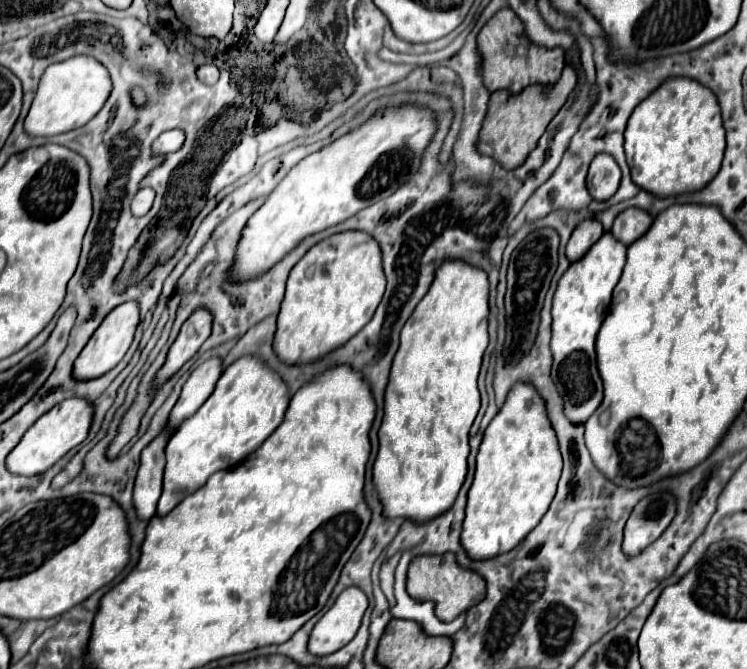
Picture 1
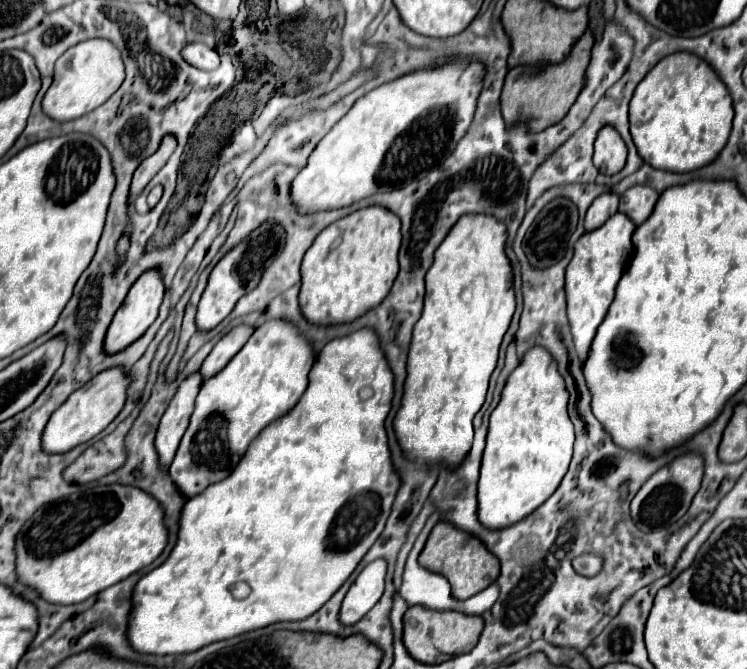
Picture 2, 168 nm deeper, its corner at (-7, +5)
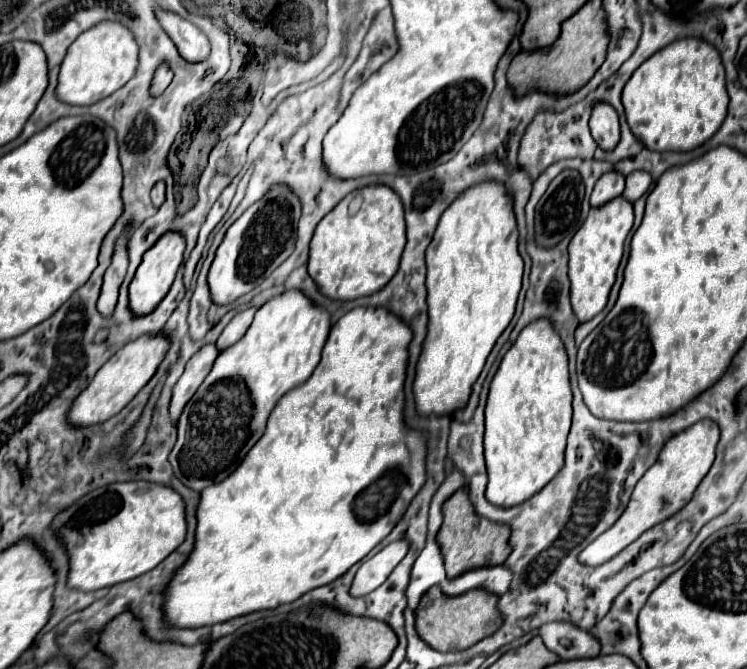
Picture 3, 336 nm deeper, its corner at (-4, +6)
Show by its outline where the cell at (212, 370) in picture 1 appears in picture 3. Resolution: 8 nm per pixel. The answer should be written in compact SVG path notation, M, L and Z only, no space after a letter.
M253 307L237 313L237 315L231 319L231 323L223 329L223 333L219 335L219 339L217 339L217 343L215 343L217 349L219 349L219 351L225 351L225 349L229 349L233 343L237 343L237 341L245 335L245 331L249 329L249 325L251 325L251 321L253 321L253 315L255 315L255 309L253 309Z

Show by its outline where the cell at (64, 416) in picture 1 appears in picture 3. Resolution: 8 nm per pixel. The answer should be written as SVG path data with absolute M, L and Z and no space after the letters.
M143 335L131 343L127 343L123 349L119 349L93 377L89 387L77 395L73 401L73 407L69 411L69 423L73 427L87 427L93 423L105 423L113 415L117 415L135 395L137 391L153 377L159 363L163 361L165 353L169 349L169 341L165 335Z

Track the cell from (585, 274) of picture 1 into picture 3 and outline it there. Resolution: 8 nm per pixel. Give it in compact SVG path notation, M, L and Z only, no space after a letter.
M617 197L603 207L591 209L581 229L569 243L569 279L571 279L571 307L579 323L593 319L607 305L609 291L615 283L615 273L623 257L625 237L633 227L633 205Z

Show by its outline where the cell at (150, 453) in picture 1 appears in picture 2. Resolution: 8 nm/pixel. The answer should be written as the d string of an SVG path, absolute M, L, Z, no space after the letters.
M200 372L186 376L182 380L182 384L178 386L176 396L168 404L168 408L160 420L158 434L156 434L156 450L160 454L160 466L164 470L170 468L170 462L178 450L182 434L188 428L188 420L190 420L190 414L194 410L194 400L200 392L200 386L202 386Z

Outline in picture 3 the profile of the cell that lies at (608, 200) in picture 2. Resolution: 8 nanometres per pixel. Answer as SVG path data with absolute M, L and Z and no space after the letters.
M605 173L597 183L595 183L595 189L591 193L591 207L601 207L605 203L609 203L611 199L619 197L625 189L625 177L621 173Z

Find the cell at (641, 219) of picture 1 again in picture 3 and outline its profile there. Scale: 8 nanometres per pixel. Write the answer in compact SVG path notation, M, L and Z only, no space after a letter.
M633 171L629 177L627 177L627 185L625 185L625 191L623 191L623 197L629 201L629 203L635 203L641 195L645 195L651 187L651 177L649 173L645 171Z

